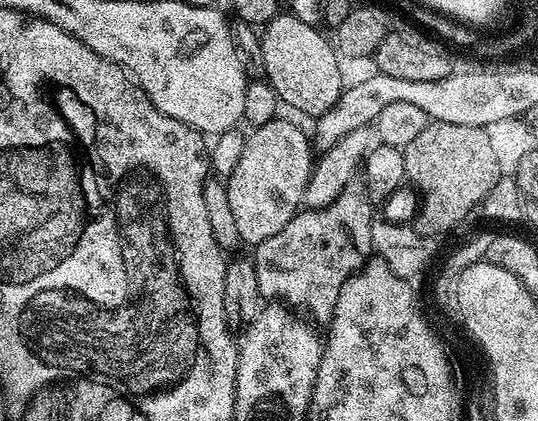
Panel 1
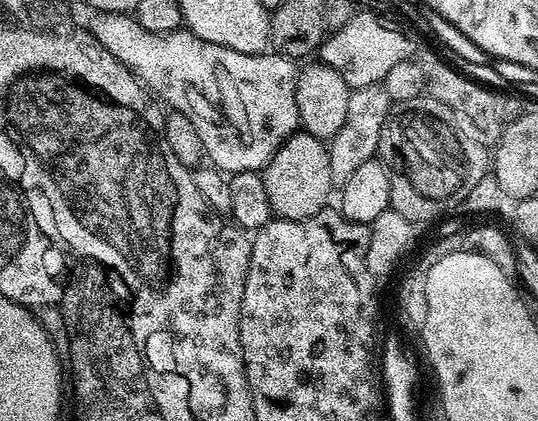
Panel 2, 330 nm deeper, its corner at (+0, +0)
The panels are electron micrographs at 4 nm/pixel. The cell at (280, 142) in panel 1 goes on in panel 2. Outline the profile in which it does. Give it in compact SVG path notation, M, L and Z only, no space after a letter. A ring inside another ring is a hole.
M297 130L287 136L268 165L262 169L262 175L270 206L279 219L305 220L329 207L328 195L334 192L334 185L330 174L328 144L306 131Z

